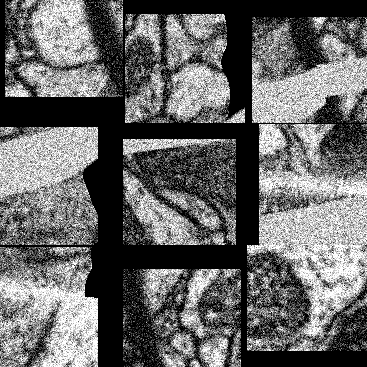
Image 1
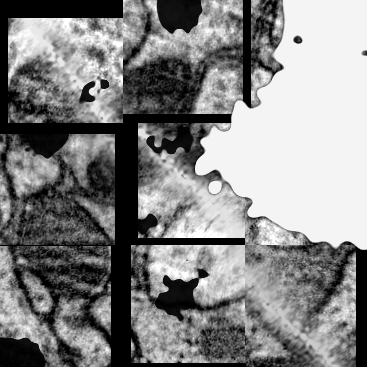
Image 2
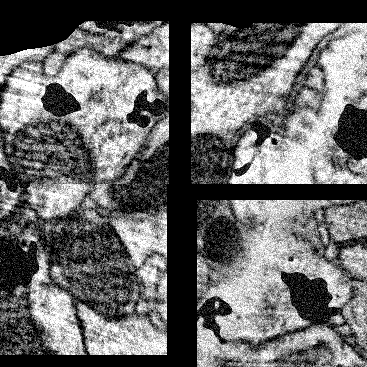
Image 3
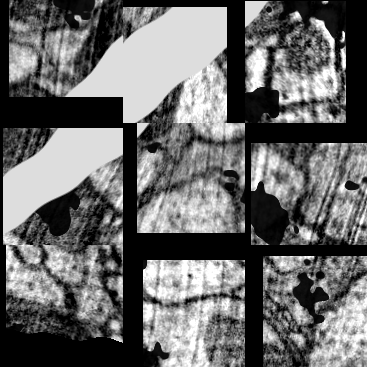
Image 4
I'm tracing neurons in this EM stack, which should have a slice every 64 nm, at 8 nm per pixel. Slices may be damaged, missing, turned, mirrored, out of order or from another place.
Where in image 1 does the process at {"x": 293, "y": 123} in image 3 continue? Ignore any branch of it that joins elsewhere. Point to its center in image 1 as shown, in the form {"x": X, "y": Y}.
{"x": 186, "y": 346}

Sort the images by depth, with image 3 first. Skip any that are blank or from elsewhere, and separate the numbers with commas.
3, 2, 1, 4

